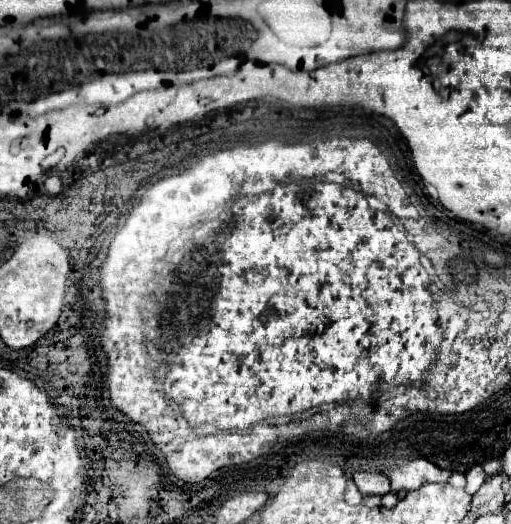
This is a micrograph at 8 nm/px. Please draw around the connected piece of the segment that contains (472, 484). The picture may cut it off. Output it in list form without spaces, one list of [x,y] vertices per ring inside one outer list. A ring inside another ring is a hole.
[[[475,465],[475,467],[467,473],[467,491],[469,491],[471,495],[477,493],[485,479],[487,479],[487,473],[483,471],[483,467],[481,467],[481,465]]]

